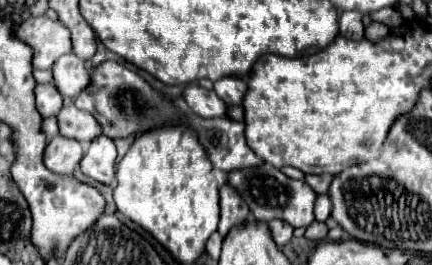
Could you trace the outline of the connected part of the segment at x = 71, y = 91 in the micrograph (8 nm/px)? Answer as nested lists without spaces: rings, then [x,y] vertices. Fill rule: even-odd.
[[[69,53],[53,65],[53,77],[63,97],[77,97],[85,89],[85,83],[89,83],[89,69],[81,59]]]

